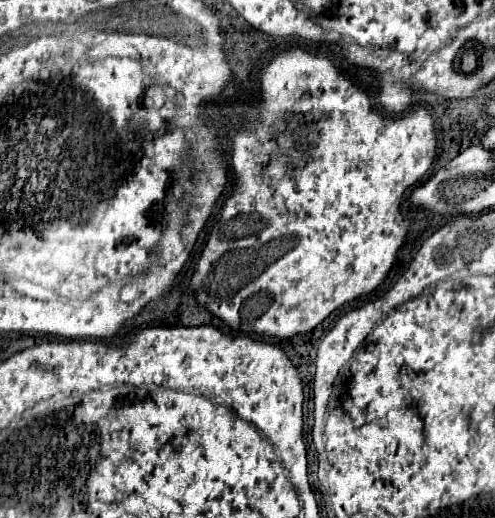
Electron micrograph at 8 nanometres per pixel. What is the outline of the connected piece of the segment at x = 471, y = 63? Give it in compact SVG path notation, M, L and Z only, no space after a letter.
M467 49L467 51L463 53L463 57L461 57L461 71L473 73L473 71L477 69L477 63L479 63L477 51L475 51L475 49Z

